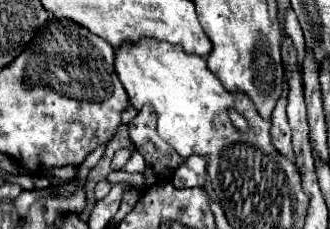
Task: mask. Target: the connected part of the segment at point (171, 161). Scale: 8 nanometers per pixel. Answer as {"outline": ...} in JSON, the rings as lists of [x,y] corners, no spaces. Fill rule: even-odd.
{"outline":[[[151,106],[139,110],[139,114],[129,122],[129,136],[135,144],[135,150],[145,158],[147,164],[153,166],[157,174],[167,168],[177,168],[185,158],[175,152],[161,136],[157,136],[155,128],[155,112]]]}

